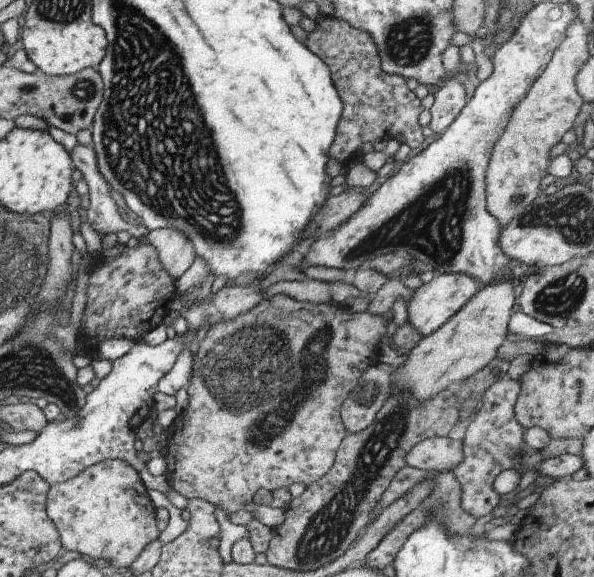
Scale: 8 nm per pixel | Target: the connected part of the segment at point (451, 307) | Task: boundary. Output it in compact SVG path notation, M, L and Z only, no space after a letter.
M460 272L441 273L438 278L430 280L428 284L422 284L420 288L414 290L414 296L408 302L408 321L407 324L414 326L420 336L429 336L432 332L441 328L456 312L464 308L464 304L482 288L483 285Z

